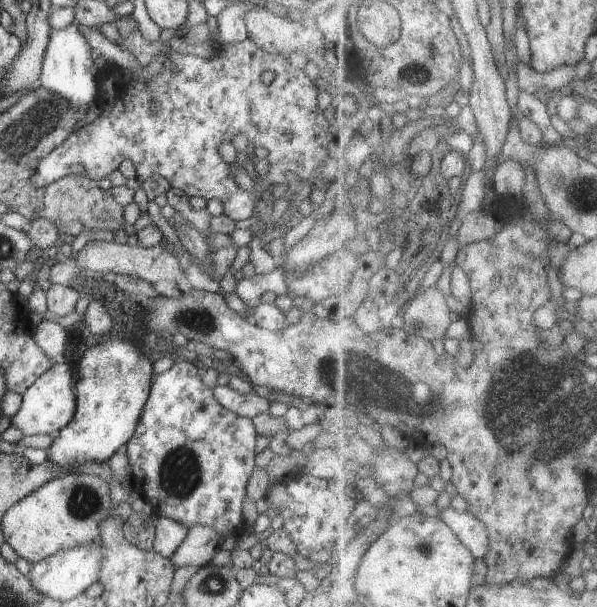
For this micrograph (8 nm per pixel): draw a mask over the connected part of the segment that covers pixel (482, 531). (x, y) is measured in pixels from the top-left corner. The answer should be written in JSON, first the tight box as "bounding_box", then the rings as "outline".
{"bounding_box":[440,507,491,559],"outline":[[[451,507],[440,511],[440,517],[460,535],[477,559],[487,559],[491,551],[491,529],[481,517],[468,510],[461,513]]]}

